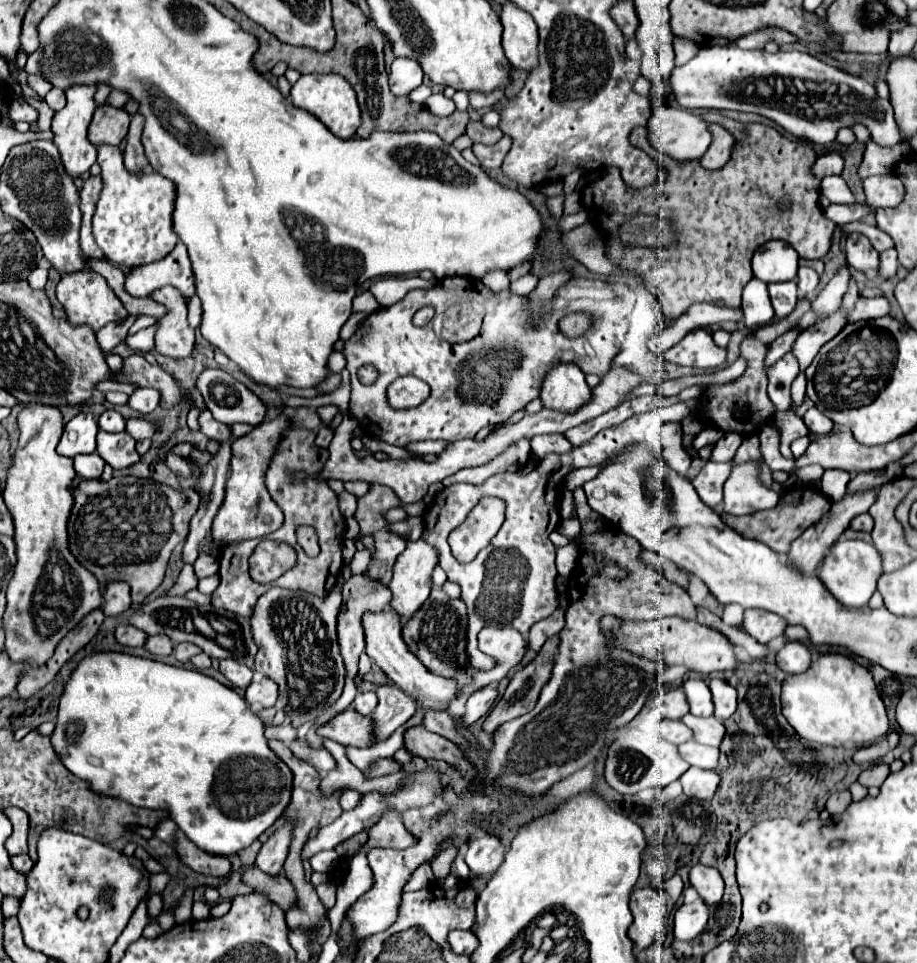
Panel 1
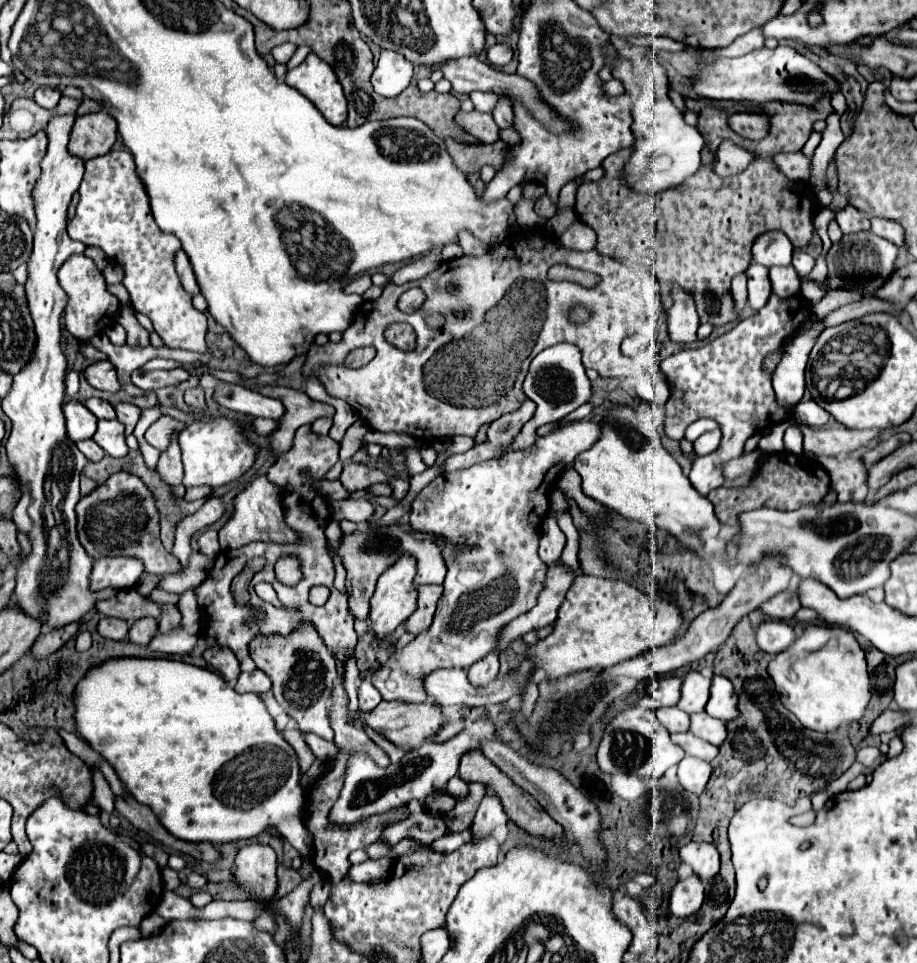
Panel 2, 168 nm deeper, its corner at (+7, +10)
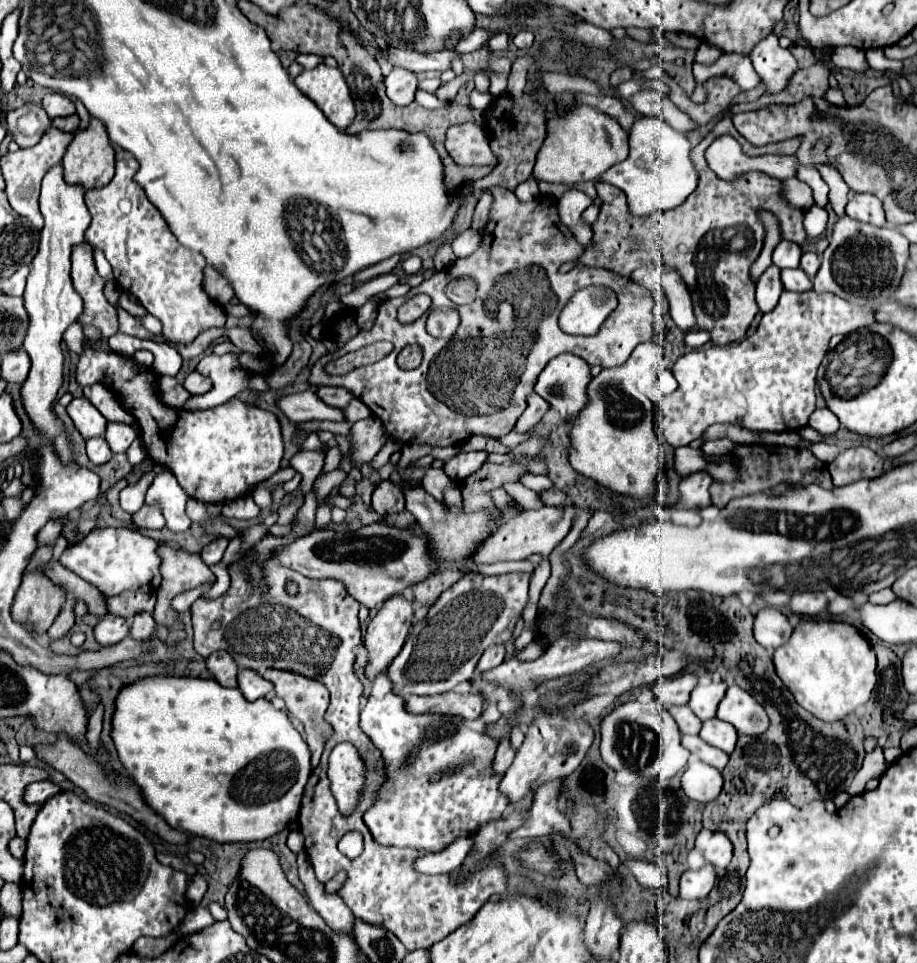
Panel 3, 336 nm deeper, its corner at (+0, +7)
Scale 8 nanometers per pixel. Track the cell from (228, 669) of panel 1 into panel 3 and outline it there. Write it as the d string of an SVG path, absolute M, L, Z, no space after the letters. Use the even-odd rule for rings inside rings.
M217 651L215 655L211 655L207 659L207 669L213 675L213 679L219 681L223 687L237 687L239 667L229 653Z

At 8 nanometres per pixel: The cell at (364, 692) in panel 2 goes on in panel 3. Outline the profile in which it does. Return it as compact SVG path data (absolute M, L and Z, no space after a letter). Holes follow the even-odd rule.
M387 693L383 699L367 699L365 709L361 711L361 729L387 765L387 777L379 789L379 797L363 815L365 825L379 845L443 851L457 837L473 837L475 831L487 823L487 819L497 819L507 811L509 799L499 793L503 775L497 775L491 767L497 743L491 735L473 731L463 717L439 713L413 715L405 709L405 701L399 695ZM433 775L441 775L441 779L431 781Z

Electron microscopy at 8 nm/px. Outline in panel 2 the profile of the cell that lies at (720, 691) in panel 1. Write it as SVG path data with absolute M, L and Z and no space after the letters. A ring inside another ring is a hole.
M714 676L710 688L710 700L706 704L706 712L722 722L736 718L736 692L732 682L726 676Z

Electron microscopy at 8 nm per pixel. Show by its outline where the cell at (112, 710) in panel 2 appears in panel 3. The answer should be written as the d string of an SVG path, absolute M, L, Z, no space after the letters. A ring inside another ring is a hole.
M147 677L129 687L125 687L115 703L113 715L113 741L119 753L119 761L131 775L131 779L141 787L143 799L147 805L157 811L173 829L183 829L219 843L227 841L263 841L287 827L299 813L299 799L303 795L303 787L311 775L309 763L309 747L299 735L299 731L291 725L287 713L277 711L271 701L265 697L257 701L247 701L239 689L221 687L215 679L193 679L193 677Z

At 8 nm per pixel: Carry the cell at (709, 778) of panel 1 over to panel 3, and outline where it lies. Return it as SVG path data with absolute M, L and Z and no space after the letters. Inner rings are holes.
M691 761L681 777L681 789L689 799L709 803L719 797L723 789L723 777L715 767L703 761Z

